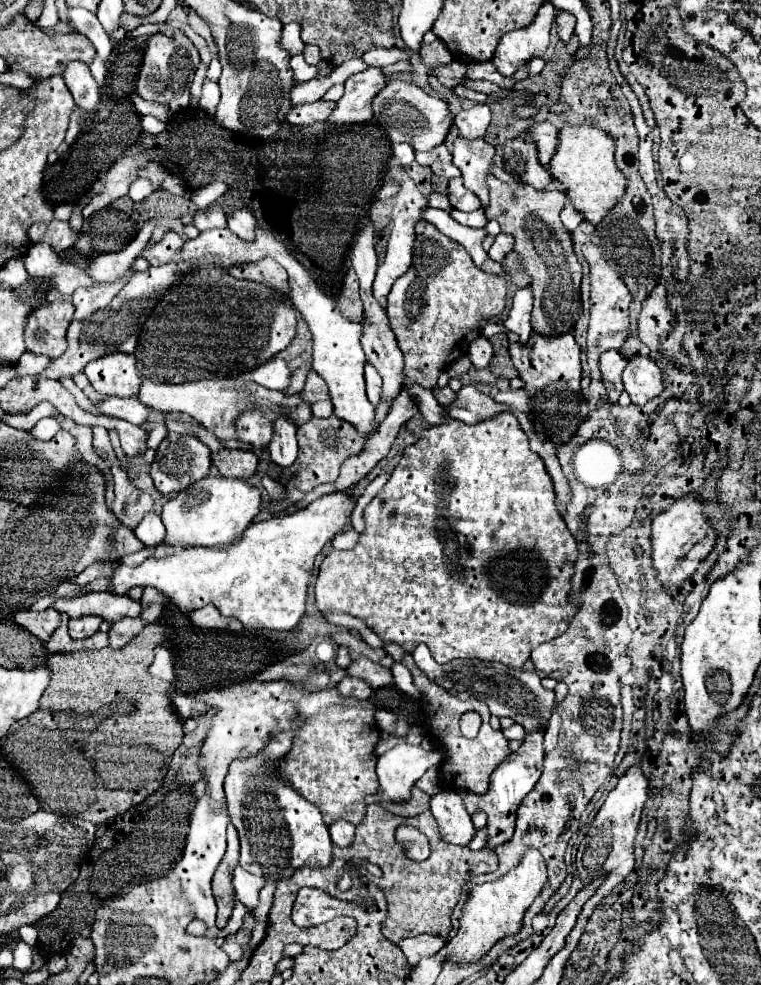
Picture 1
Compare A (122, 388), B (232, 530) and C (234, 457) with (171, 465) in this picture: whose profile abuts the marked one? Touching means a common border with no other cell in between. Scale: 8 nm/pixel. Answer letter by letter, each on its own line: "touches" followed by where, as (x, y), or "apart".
A: apart
B: touches (190, 484)
C: touches (211, 462)

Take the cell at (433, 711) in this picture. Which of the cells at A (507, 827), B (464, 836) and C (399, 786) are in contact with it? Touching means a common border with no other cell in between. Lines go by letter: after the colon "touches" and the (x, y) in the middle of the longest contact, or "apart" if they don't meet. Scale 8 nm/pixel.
A: touches (489, 780)
B: touches (453, 789)
C: touches (443, 754)

